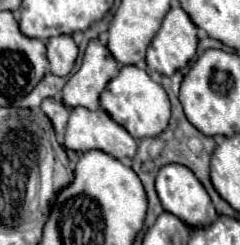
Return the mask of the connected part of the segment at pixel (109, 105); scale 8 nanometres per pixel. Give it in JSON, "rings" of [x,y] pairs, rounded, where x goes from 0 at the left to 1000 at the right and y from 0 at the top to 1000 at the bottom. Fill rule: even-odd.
{"rings":[[[563,265],[504,273],[496,306],[446,339],[446,355],[421,380],[421,445],[446,453],[463,486],[521,518],[563,567],[663,551],[696,518],[713,469],[688,363],[663,339],[629,331],[629,314]]]}

